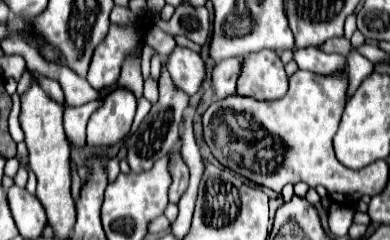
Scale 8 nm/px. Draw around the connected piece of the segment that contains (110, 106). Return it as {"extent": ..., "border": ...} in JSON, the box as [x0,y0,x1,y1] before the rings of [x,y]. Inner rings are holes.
{"extent":[88,86,136,146],"border":[[[116,86],[104,98],[88,120],[88,144],[112,146],[120,142],[132,126],[136,114],[136,96],[132,90]]]}

